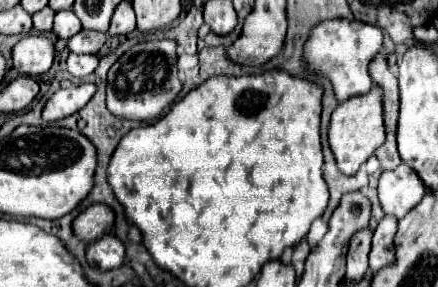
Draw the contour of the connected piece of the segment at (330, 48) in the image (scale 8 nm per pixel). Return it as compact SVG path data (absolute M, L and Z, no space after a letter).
M334 18L318 24L314 32L306 38L304 44L304 62L308 80L328 80L332 84L334 96L338 102L350 100L354 96L368 94L372 88L372 80L368 74L370 60L382 50L382 30L372 24L362 24L358 20Z

